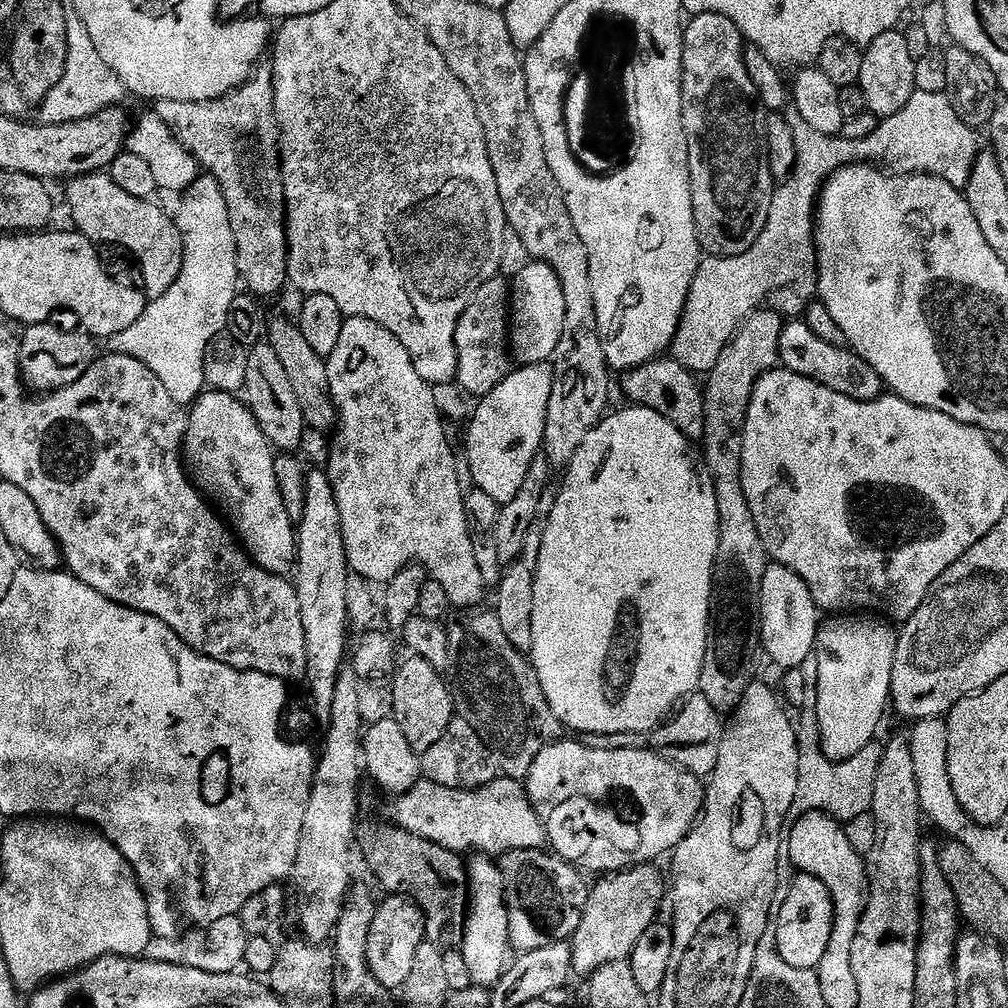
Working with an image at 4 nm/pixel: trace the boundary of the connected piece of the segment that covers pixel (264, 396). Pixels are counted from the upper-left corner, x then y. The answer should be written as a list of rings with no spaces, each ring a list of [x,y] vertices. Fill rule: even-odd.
[[[259,342],[249,347],[246,358],[246,386],[242,396],[273,449],[284,454],[295,453],[296,447],[304,440],[304,432],[306,433],[302,406],[298,406],[294,385],[290,382],[274,346],[267,342]]]

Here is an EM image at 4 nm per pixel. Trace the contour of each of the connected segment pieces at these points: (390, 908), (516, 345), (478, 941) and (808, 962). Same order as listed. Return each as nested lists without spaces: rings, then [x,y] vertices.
[[[385,895],[376,905],[374,926],[370,930],[368,943],[368,961],[370,970],[378,982],[389,990],[403,989],[410,970],[414,967],[414,957],[418,955],[418,946],[426,942],[424,931],[424,911],[407,896]]]
[[[528,262],[510,284],[510,352],[515,363],[523,366],[551,361],[565,322],[566,297],[558,274],[546,263]]]
[[[476,854],[467,861],[468,870],[468,919],[464,922],[464,942],[462,951],[466,958],[466,967],[470,970],[473,985],[491,989],[500,980],[500,975],[510,963],[510,918],[508,917],[508,903],[504,897],[504,875],[500,873],[499,863],[495,859],[483,854]]]
[[[805,872],[793,875],[787,884],[788,889],[785,892],[783,889],[774,916],[778,930],[778,954],[782,954],[782,959],[790,966],[814,970],[822,962],[822,954],[826,954],[826,945],[830,942],[834,926],[834,902],[830,898],[830,890],[826,890],[818,878]]]

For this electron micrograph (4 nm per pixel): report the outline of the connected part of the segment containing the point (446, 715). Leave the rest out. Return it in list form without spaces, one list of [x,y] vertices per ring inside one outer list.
[[[405,655],[399,661],[396,669],[396,675],[390,681],[392,688],[392,712],[391,719],[402,726],[402,734],[406,734],[406,742],[417,754],[423,754],[446,734],[446,726],[454,718],[454,692],[448,689],[448,684],[444,681],[445,677],[426,658]]]

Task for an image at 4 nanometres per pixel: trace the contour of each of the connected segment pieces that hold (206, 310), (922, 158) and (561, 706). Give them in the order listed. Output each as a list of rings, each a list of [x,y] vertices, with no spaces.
[[[218,190],[196,191],[185,191],[180,209],[174,212],[184,247],[178,282],[158,299],[148,300],[142,318],[138,318],[130,330],[122,330],[122,334],[114,334],[106,340],[109,353],[138,358],[150,366],[150,370],[158,374],[158,382],[170,390],[170,398],[185,406],[195,404],[205,391],[204,351],[219,332],[225,331],[231,303],[238,295],[236,284],[240,280],[226,198]]]
[[[934,94],[927,98],[914,98],[898,110],[890,118],[879,121],[874,134],[861,141],[846,140],[826,134],[818,134],[807,122],[802,122],[802,114],[792,110],[787,113],[787,119],[794,136],[797,161],[794,168],[785,180],[779,181],[776,193],[770,202],[770,214],[766,218],[766,226],[762,234],[746,250],[737,256],[709,256],[701,259],[694,282],[688,291],[684,313],[680,319],[680,329],[674,334],[670,345],[671,359],[687,368],[693,374],[707,374],[718,362],[722,350],[732,343],[736,331],[744,324],[748,317],[753,316],[765,307],[764,299],[771,292],[779,288],[788,288],[804,271],[811,269],[816,262],[816,209],[820,198],[820,191],[824,183],[847,164],[867,164],[885,160],[889,169],[900,174],[919,174],[921,176],[940,176],[950,186],[964,190],[970,182],[971,171],[974,170],[978,147],[976,148],[977,133],[969,128],[954,110],[952,101],[945,94]]]
[[[627,407],[613,416],[612,413],[605,415],[596,428],[586,434],[586,442],[578,446],[574,458],[568,463],[563,473],[564,481],[558,484],[554,510],[550,510],[550,518],[544,524],[542,550],[534,570],[534,642],[530,653],[532,669],[546,694],[546,702],[550,702],[550,710],[554,710],[561,725],[567,731],[569,728],[572,734],[650,734],[664,723],[681,701],[699,689],[706,658],[712,573],[719,546],[718,498],[714,482],[697,449],[695,452],[690,441],[670,421],[662,418],[662,414],[649,408]]]

